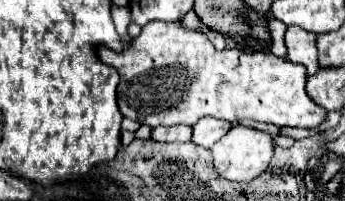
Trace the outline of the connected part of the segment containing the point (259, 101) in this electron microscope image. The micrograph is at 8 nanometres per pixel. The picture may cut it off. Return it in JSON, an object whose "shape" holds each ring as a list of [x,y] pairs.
{"shape":[[[175,22],[145,24],[141,34],[121,52],[107,46],[97,46],[95,50],[99,60],[117,68],[121,76],[117,86],[121,114],[151,128],[175,124],[195,126],[203,116],[229,122],[259,120],[279,128],[317,128],[327,116],[305,92],[305,66],[265,50],[243,52],[239,48],[225,48],[219,52],[207,36],[183,30]]]}

